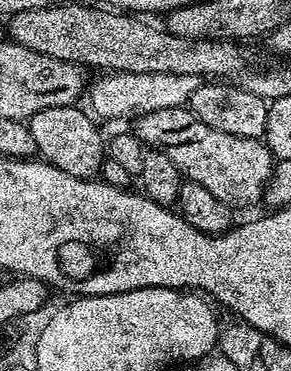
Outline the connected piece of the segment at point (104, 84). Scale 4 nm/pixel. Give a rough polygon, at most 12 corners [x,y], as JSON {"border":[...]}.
{"border":[[102,75],[87,92],[100,119],[184,107],[205,80]]}

